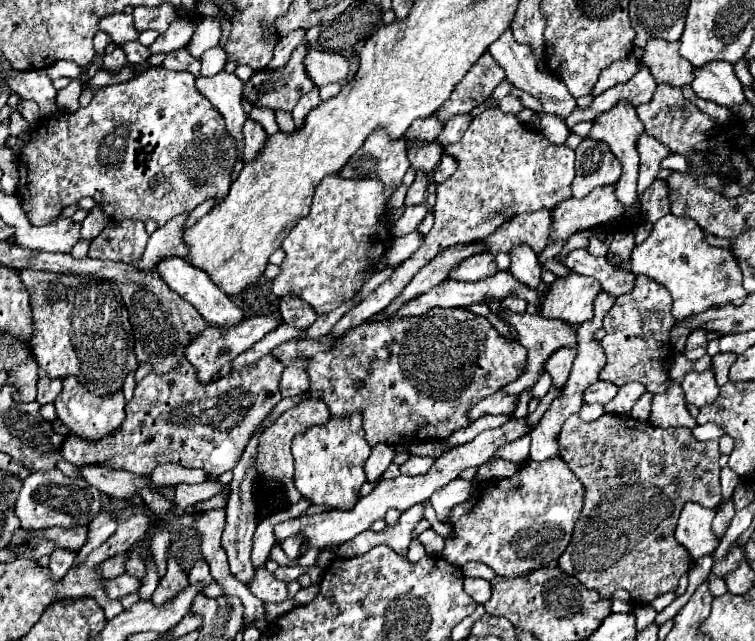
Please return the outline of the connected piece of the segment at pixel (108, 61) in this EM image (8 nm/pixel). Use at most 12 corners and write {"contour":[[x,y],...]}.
{"contour":[[120,48],[102,58],[102,68],[120,72],[126,56]]}

